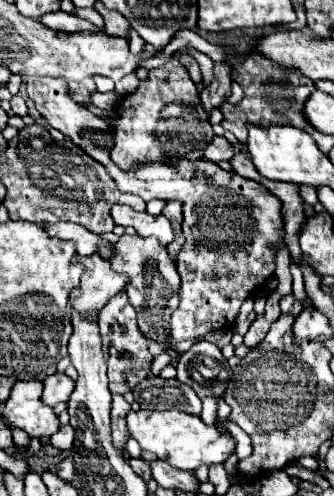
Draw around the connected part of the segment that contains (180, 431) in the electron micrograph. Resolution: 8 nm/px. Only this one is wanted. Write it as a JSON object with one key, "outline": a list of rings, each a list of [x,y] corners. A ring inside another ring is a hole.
{"outline":[[[131,410],[125,420],[129,434],[141,444],[143,450],[157,454],[159,460],[165,460],[179,470],[197,470],[201,464],[221,464],[235,448],[235,440],[231,436],[219,434],[215,426],[203,424],[203,420],[193,414],[177,410]]]}

